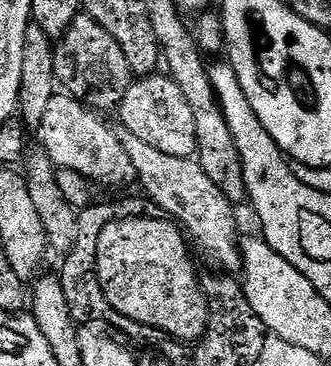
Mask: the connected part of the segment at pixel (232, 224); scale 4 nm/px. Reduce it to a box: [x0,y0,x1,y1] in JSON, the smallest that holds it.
[120,133,243,274]

